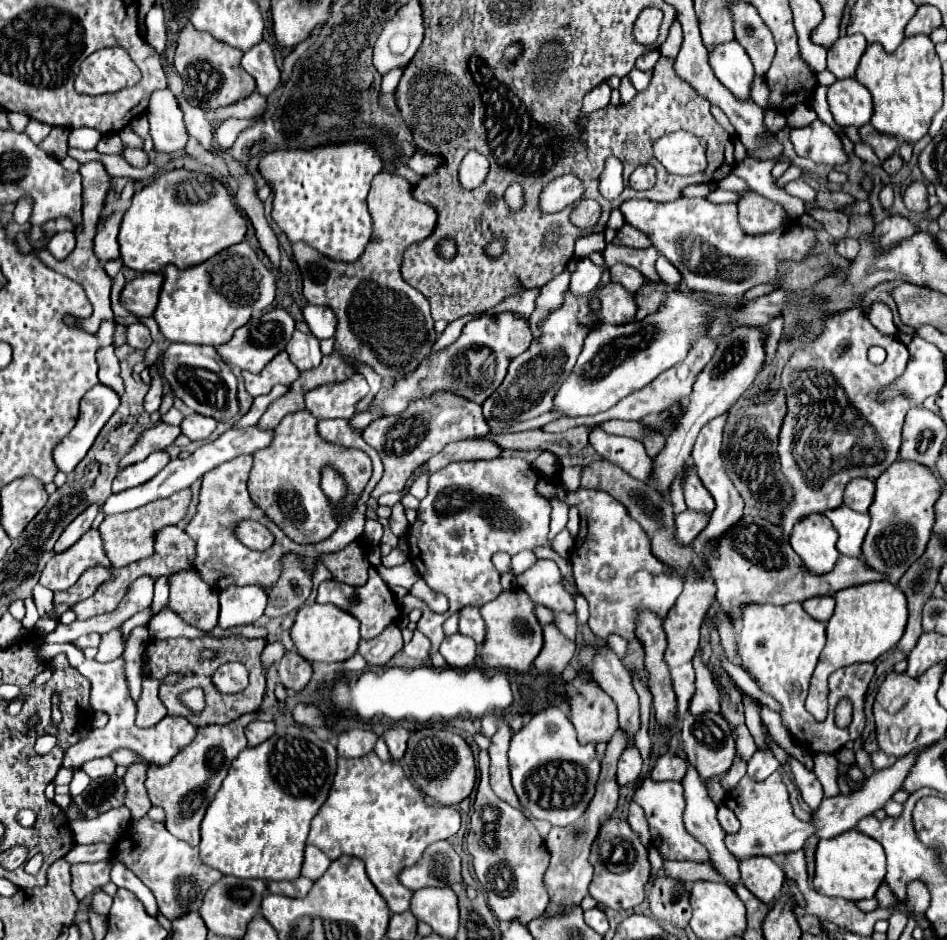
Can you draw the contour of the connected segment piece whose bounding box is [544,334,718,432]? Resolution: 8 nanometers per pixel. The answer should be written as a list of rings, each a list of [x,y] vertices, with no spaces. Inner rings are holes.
[[[708,334],[704,338],[700,338],[688,352],[686,360],[682,360],[680,364],[676,364],[674,368],[666,370],[664,374],[660,374],[658,378],[654,378],[648,386],[644,386],[642,390],[634,392],[632,396],[626,396],[622,398],[616,406],[612,406],[610,410],[606,412],[600,412],[596,416],[588,416],[588,418],[560,418],[556,422],[550,422],[544,426],[546,432],[564,432],[568,428],[574,428],[574,426],[580,426],[580,424],[588,424],[588,426],[594,426],[594,424],[600,424],[600,422],[606,422],[606,420],[612,420],[612,418],[620,418],[620,420],[642,420],[644,416],[648,414],[662,414],[666,412],[668,408],[672,408],[674,404],[678,404],[682,398],[690,396],[692,392],[692,384],[696,380],[696,376],[702,372],[702,368],[706,366],[706,362],[712,358],[714,350],[716,350],[716,344],[718,340],[710,340]]]

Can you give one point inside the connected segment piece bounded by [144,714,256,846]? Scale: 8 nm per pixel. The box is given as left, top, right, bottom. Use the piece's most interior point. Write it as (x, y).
(185, 788)

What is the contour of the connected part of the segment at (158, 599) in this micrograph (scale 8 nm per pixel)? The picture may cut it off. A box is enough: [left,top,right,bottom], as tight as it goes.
[152,576,169,614]

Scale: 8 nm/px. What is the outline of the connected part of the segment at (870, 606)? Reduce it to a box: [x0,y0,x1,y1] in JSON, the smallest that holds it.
[806,580,906,722]

